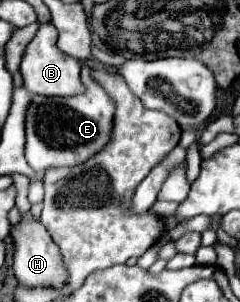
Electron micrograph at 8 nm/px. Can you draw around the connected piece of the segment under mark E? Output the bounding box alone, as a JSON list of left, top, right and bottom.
[25,66,115,172]

